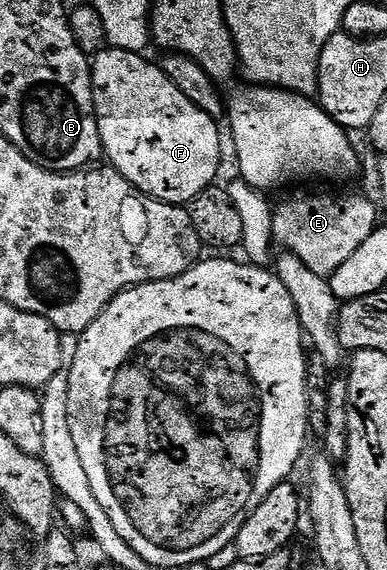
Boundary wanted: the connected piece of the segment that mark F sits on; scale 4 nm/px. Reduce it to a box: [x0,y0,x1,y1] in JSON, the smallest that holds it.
[92,49,222,205]

